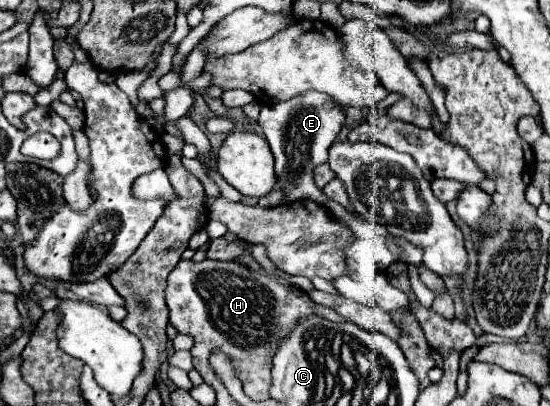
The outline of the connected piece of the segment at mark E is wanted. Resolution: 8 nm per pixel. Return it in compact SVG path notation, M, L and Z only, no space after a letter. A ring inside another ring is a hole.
M316 92L290 98L288 102L264 106L260 110L258 124L262 126L264 136L274 154L276 160L274 170L278 184L282 184L284 188L282 204L290 204L298 200L314 200L320 204L320 200L326 200L324 192L316 186L312 172L318 164L324 164L328 160L328 148L336 140L342 122L344 122L344 114L340 112L340 106L336 106L326 94L316 94Z

